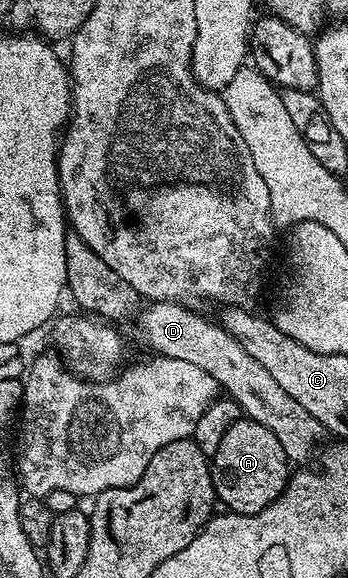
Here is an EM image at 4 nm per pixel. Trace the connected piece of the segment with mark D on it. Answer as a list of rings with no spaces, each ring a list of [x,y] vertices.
[[[155,301],[145,305],[137,315],[137,338],[155,355],[178,358],[191,362],[209,373],[217,385],[239,405],[249,420],[265,426],[282,444],[282,450],[291,463],[302,464],[312,452],[319,436],[323,435],[320,423],[303,409],[282,386],[275,381],[260,362],[250,357],[224,328],[188,310],[177,301]]]

